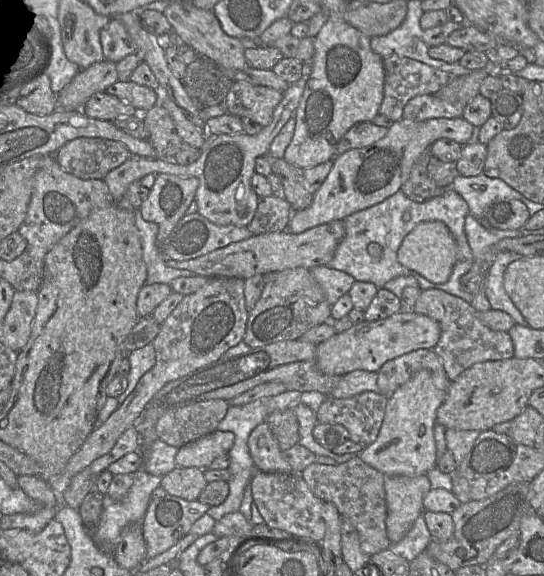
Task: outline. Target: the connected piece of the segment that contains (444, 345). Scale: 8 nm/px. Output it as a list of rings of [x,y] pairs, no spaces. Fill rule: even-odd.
[[[436,288],[421,290],[413,311],[439,323],[441,335],[433,350],[441,359],[450,381],[476,363],[514,357],[514,346],[508,332],[485,326],[478,318],[479,312],[459,297]]]

